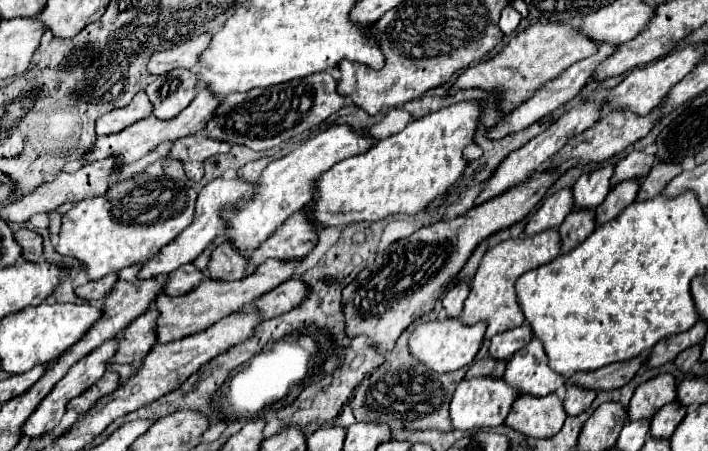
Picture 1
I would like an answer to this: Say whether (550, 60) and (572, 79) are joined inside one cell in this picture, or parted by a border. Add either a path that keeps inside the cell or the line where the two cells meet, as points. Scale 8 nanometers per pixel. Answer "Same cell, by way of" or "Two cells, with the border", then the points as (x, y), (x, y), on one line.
Two cells, with the border (541, 89), (543, 86), (546, 86), (546, 83), (555, 81), (562, 73), (565, 73), (568, 67), (589, 57)

